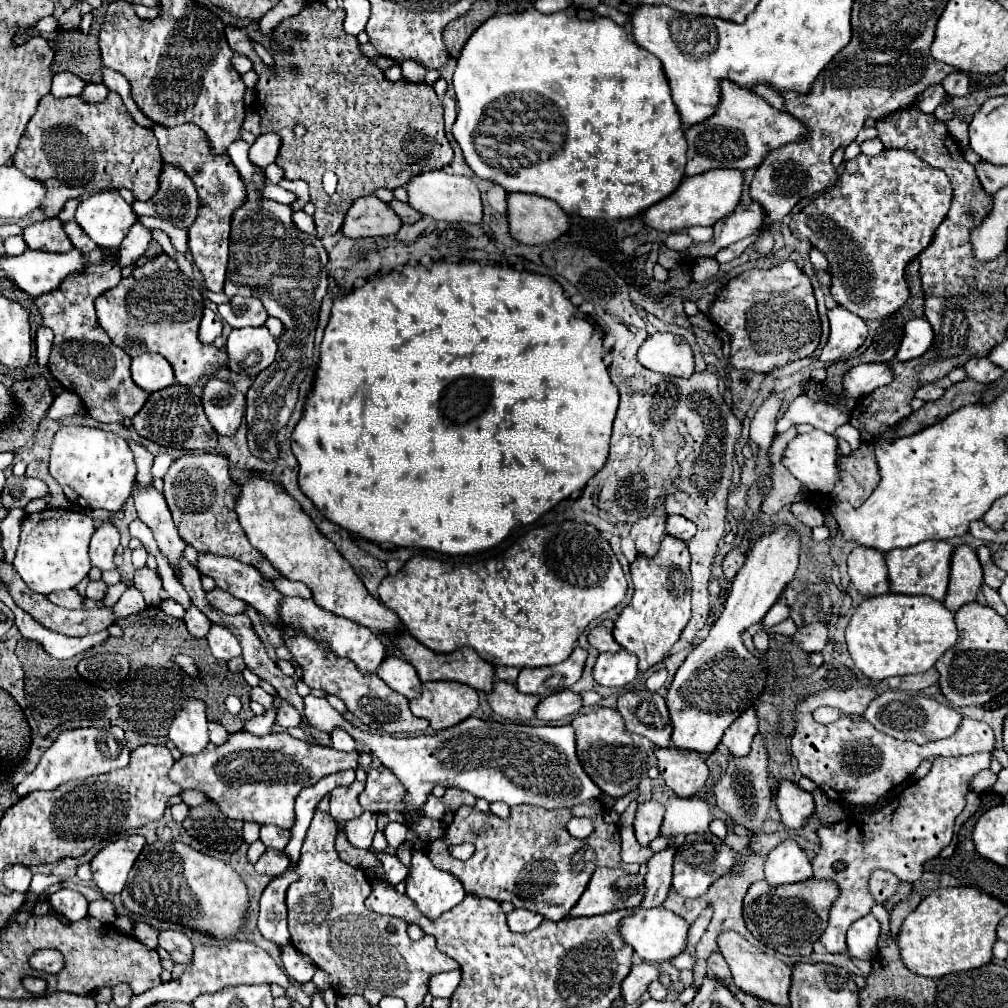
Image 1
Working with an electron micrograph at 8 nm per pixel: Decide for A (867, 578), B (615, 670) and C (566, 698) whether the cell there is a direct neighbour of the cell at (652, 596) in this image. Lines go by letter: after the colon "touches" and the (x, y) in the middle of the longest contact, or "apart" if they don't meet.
A: apart
B: touches (635, 655)
C: apart

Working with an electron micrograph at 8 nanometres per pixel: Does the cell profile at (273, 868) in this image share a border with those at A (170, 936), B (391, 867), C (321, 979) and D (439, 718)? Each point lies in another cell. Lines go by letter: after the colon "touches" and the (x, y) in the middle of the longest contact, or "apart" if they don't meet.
A: apart
B: apart
C: apart
D: apart

